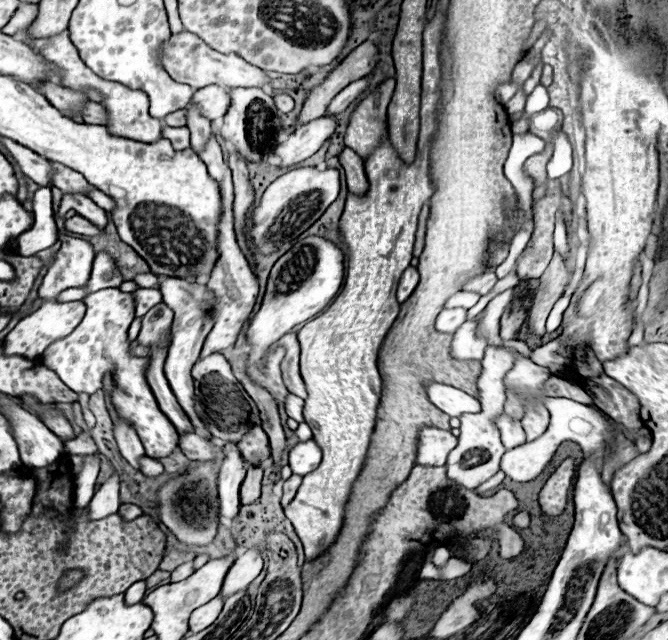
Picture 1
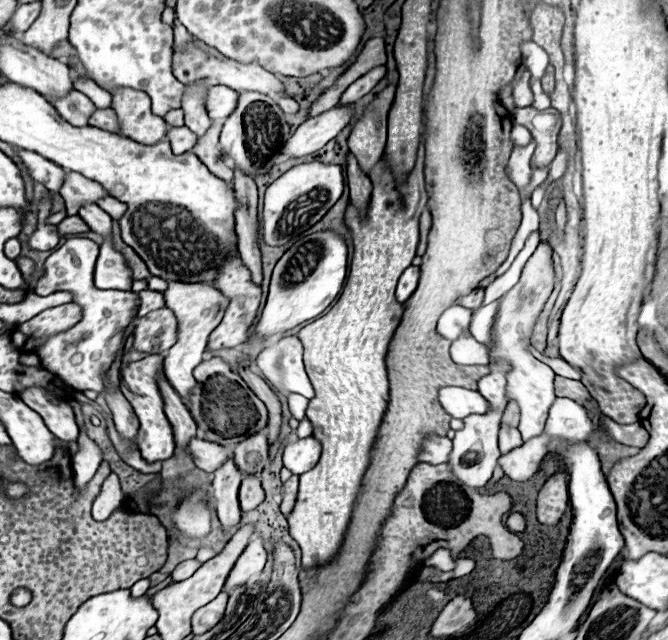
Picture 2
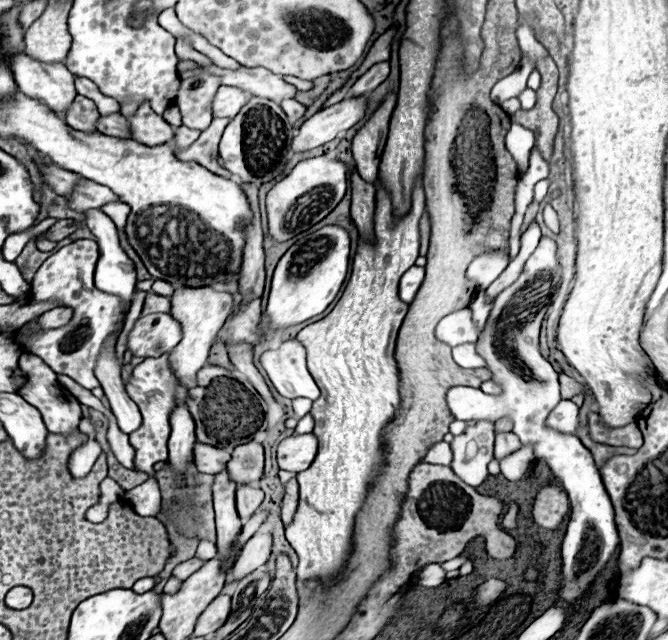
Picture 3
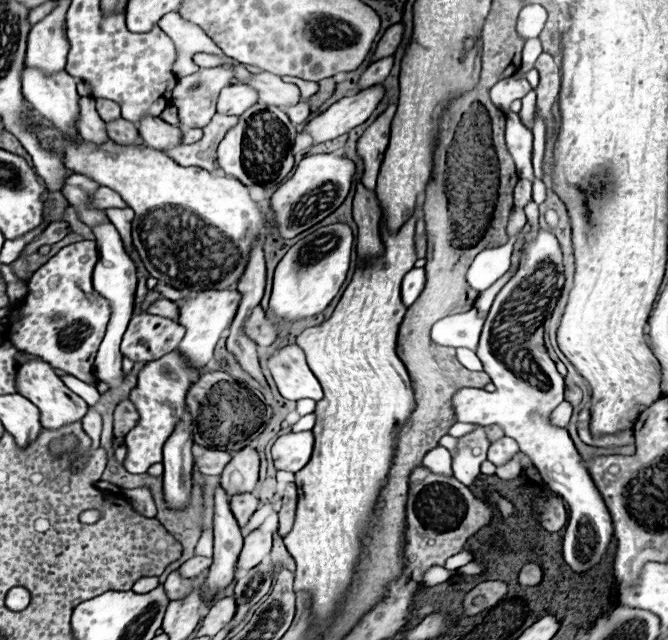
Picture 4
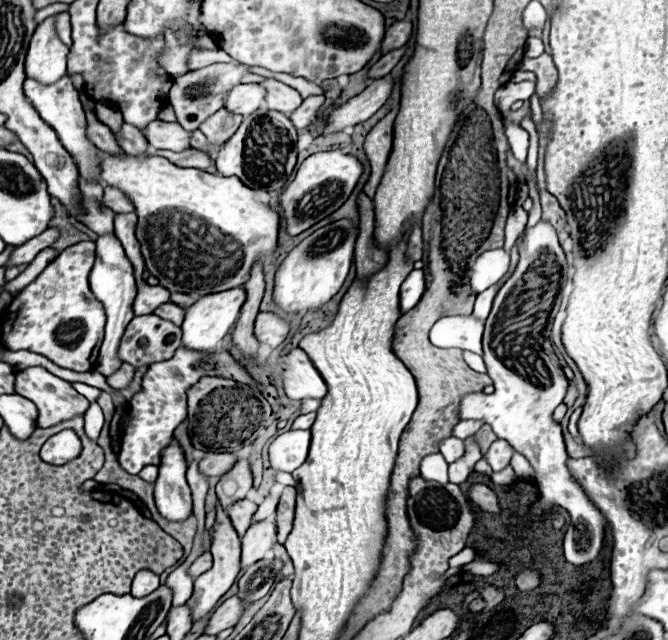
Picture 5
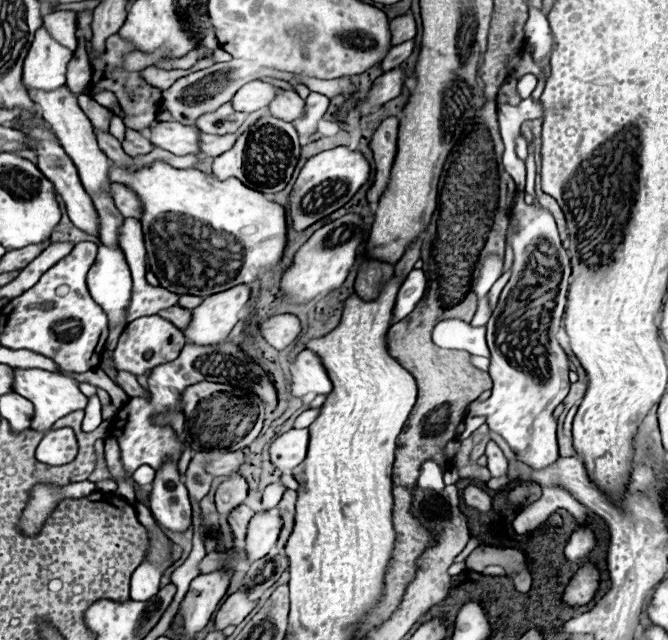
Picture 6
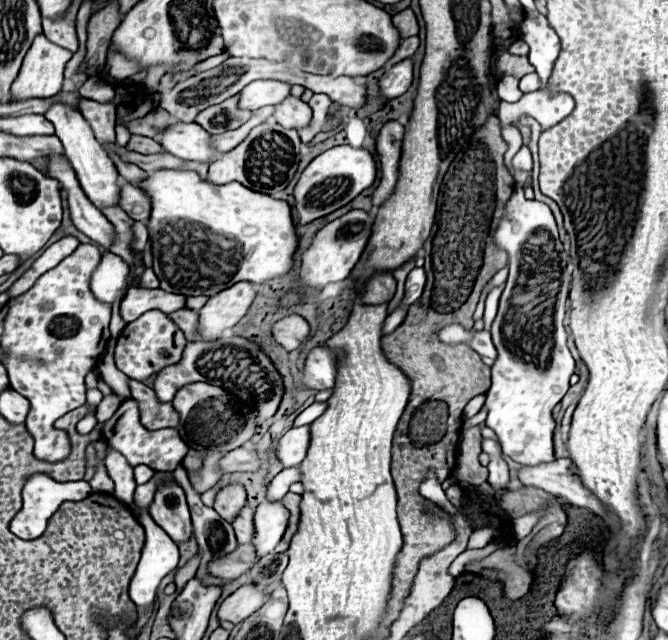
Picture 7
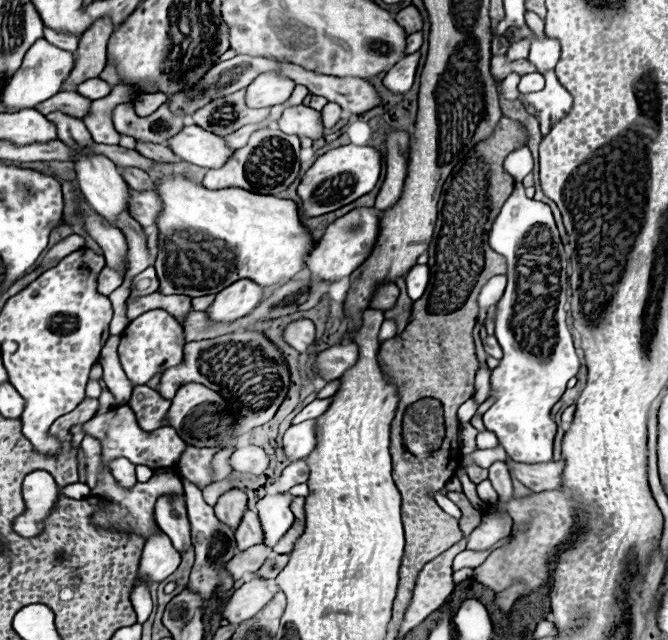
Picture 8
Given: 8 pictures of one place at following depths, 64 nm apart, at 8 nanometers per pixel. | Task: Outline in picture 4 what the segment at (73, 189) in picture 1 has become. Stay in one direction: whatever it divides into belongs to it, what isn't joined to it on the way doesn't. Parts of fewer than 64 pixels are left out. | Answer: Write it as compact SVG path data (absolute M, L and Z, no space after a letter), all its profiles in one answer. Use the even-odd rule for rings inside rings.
M100 186L94 194L88 196L88 204L92 208L124 208L126 202L120 198L118 192Z

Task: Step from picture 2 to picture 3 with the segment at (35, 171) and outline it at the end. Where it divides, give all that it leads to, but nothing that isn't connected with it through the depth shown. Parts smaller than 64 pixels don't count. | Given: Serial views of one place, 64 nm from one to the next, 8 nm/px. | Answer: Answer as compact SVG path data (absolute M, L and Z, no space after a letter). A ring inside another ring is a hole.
M50 164L50 166L46 166L46 168L42 170L42 178L44 178L44 182L46 182L50 188L54 188L54 192L60 194L60 196L72 194L74 186L82 180L82 176L78 176L78 174L74 174L74 172L68 172L68 170L62 170L62 168L54 166L54 164Z

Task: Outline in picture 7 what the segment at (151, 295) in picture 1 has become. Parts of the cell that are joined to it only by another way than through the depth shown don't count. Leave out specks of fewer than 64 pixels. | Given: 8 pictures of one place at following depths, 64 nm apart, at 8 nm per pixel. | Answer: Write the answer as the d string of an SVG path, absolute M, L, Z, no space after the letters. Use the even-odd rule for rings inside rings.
M184 308L184 312L174 312L174 314L168 314L168 316L180 326L180 330L186 334L188 342L194 342L198 338L196 336L196 320L198 320L198 312L196 310Z

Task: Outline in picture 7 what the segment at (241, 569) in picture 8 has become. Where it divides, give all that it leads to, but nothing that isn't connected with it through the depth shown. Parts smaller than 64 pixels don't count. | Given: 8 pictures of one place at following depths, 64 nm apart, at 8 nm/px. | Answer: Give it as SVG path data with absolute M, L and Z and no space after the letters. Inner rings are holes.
M252 544L238 546L236 552L232 552L232 556L224 556L224 560L214 560L210 564L210 572L224 580L234 580L234 578L246 574L256 562L258 562L258 556L256 556L256 548Z

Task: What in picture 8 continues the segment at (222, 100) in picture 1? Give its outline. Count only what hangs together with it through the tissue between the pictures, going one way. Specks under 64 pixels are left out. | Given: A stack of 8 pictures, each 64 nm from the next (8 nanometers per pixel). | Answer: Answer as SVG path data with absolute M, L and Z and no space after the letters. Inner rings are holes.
M264 72L252 80L246 88L246 104L252 108L276 106L290 98L294 90L294 80L278 74L278 72Z

